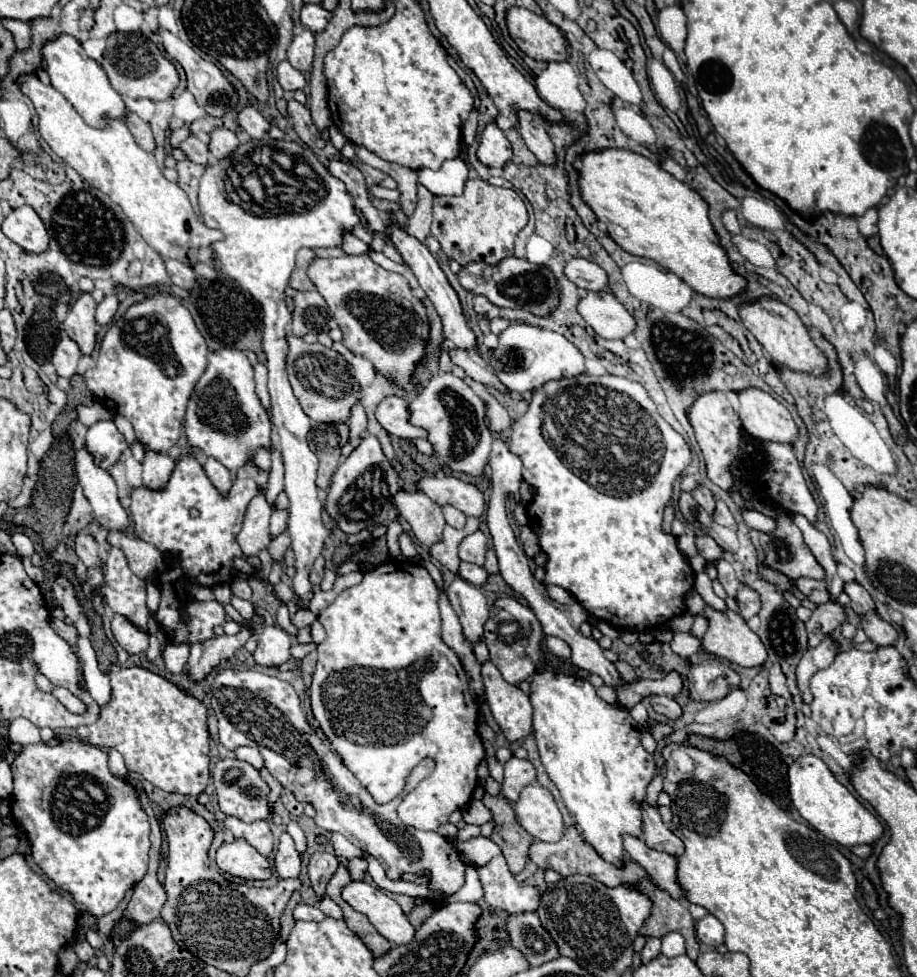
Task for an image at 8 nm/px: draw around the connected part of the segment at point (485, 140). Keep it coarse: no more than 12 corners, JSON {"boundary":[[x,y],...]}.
{"boundary":[[496,123],[486,125],[476,155],[486,167],[512,159]]}

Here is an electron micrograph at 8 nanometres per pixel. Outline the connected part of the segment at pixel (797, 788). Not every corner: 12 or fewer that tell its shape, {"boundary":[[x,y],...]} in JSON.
{"boundary":[[820,757],[787,775],[792,805],[824,837],[870,845],[880,821]]}

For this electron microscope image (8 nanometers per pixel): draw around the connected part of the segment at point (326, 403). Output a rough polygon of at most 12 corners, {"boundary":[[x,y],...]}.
{"boundary":[[288,335],[286,371],[302,411],[348,421],[358,381],[334,349]]}

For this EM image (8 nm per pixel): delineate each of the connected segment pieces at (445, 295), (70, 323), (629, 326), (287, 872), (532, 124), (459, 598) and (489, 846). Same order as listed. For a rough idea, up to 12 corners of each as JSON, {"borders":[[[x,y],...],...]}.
{"borders":[[[394,219],[392,245],[434,303],[444,337],[476,349],[456,291],[424,243]],[[88,293],[70,307],[62,327],[90,355],[96,345],[96,303]],[[588,291],[578,313],[604,339],[622,339],[634,317],[610,291]],[[288,833],[280,835],[274,869],[280,879],[300,875],[300,855]],[[518,111],[518,133],[540,163],[554,165],[544,119]],[[456,577],[446,587],[462,633],[482,639],[488,601],[478,587]],[[474,837],[458,843],[462,861],[482,867],[500,855],[492,839]]]}

